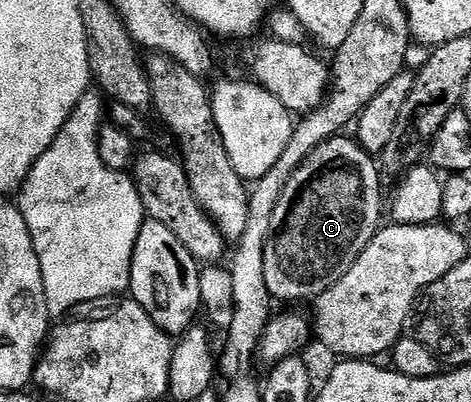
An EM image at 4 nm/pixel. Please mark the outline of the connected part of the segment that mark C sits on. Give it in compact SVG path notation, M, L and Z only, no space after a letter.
M345 135L330 137L324 141L319 147L315 147L315 151L311 151L311 155L307 155L307 159L303 159L303 163L289 177L289 181L285 184L285 190L282 191L278 205L275 207L273 215L272 236L265 246L265 262L263 263L263 271L265 272L266 287L270 298L278 301L305 301L316 299L331 288L339 279L343 279L343 275L347 275L347 271L355 263L355 259L367 247L367 243L371 243L373 236L377 234L377 230L382 228L381 221L381 181L382 174L379 172L379 165L370 154L366 153L356 140L345 138Z

